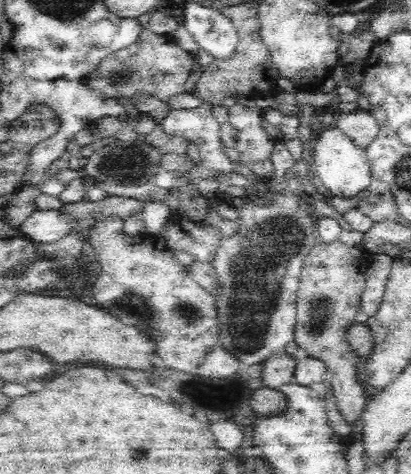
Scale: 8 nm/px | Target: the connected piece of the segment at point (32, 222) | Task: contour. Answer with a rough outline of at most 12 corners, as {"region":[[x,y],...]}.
{"region":[[38,210],[19,228],[32,243],[72,233],[60,210]]}

